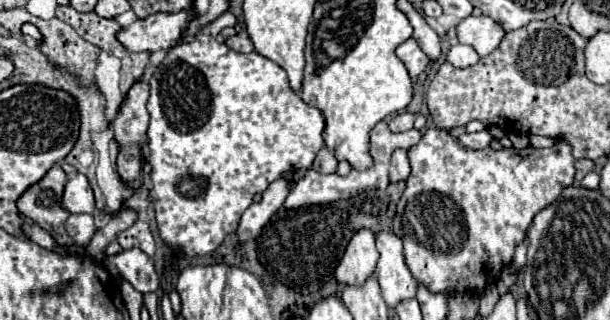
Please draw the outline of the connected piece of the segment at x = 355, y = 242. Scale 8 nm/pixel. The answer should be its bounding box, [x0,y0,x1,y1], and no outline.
[334,229,378,285]

